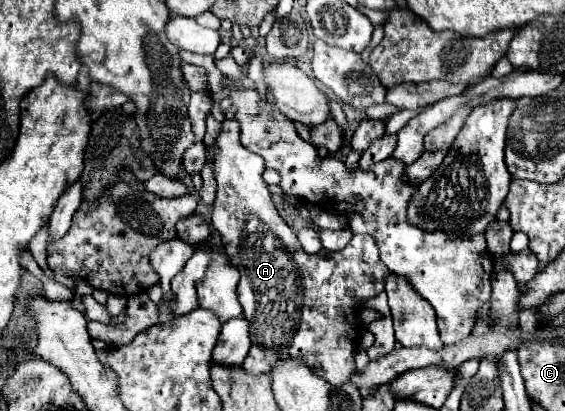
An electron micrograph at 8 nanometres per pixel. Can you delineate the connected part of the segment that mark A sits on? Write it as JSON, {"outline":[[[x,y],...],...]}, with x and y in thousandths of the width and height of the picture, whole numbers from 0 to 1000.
{"outline":[[[396,292],[393,316],[382,336],[379,375],[379,433],[382,433],[382,487],[375,516],[375,550],[393,574],[407,637],[425,657],[421,725],[435,779],[442,783],[446,847],[428,881],[428,895],[442,910],[474,910],[488,876],[535,871],[559,915],[573,920],[591,939],[605,939],[627,905],[627,847],[637,822],[637,749],[648,725],[658,725],[680,706],[680,672],[687,667],[683,642],[669,623],[669,599],[651,569],[630,569],[619,594],[602,613],[570,608],[545,618],[535,608],[517,555],[496,530],[481,496],[474,448],[464,438],[464,384],[435,365],[425,345],[425,316],[418,292]]]}

